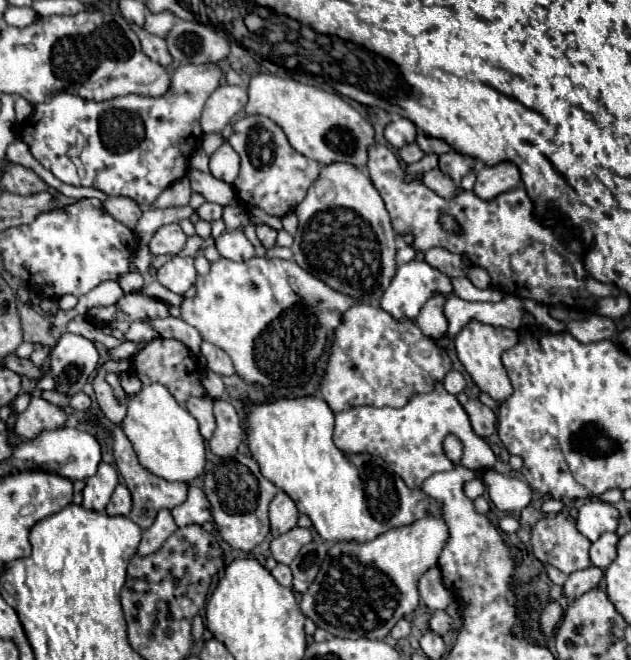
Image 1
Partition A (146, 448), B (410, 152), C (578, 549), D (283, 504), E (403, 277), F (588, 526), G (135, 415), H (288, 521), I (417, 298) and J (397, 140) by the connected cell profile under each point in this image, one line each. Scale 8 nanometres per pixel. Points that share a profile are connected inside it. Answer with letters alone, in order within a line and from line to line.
A G
B
C
D H
E I
F
J

